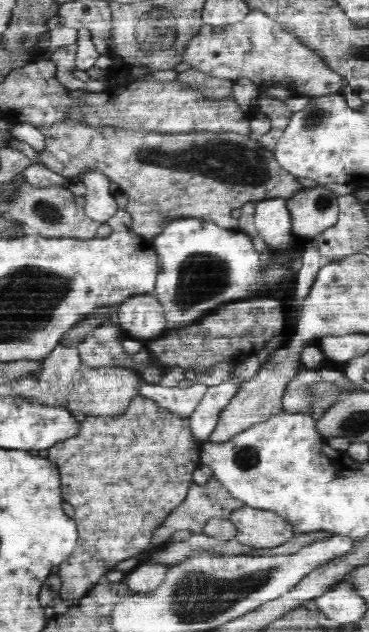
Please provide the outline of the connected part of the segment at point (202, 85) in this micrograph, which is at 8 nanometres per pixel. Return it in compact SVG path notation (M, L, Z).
M188 69L180 72L176 80L182 84L189 84L191 88L198 89L203 96L213 100L223 100L224 97L233 94L233 81L227 78L215 78L200 70Z

